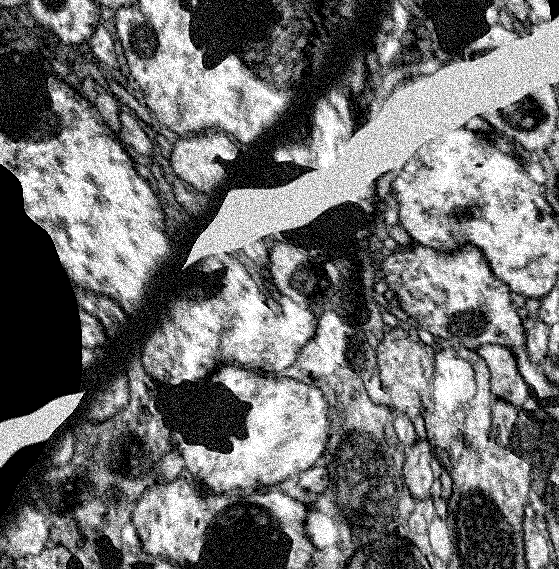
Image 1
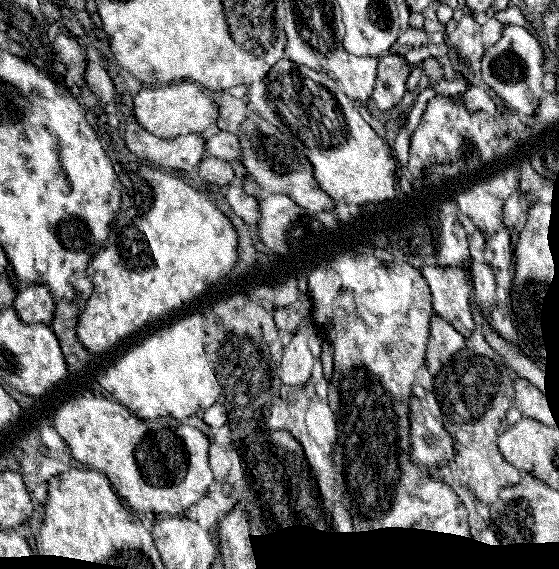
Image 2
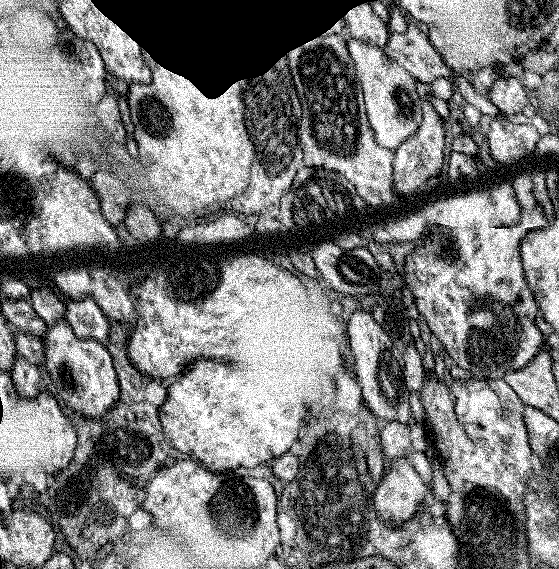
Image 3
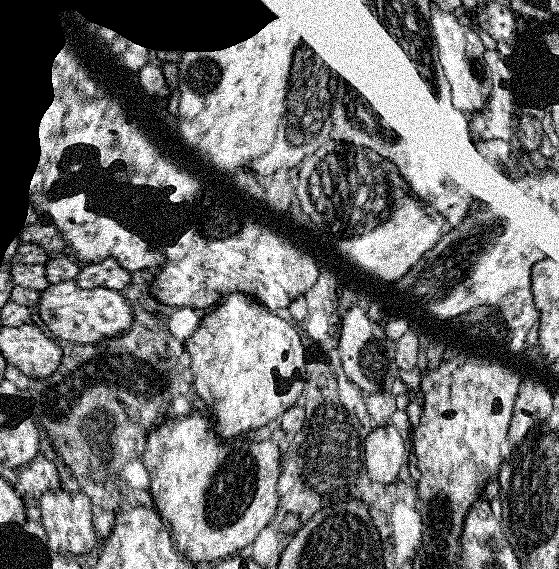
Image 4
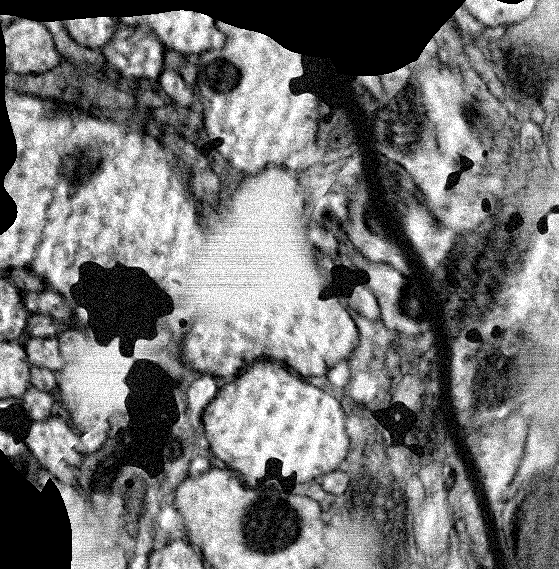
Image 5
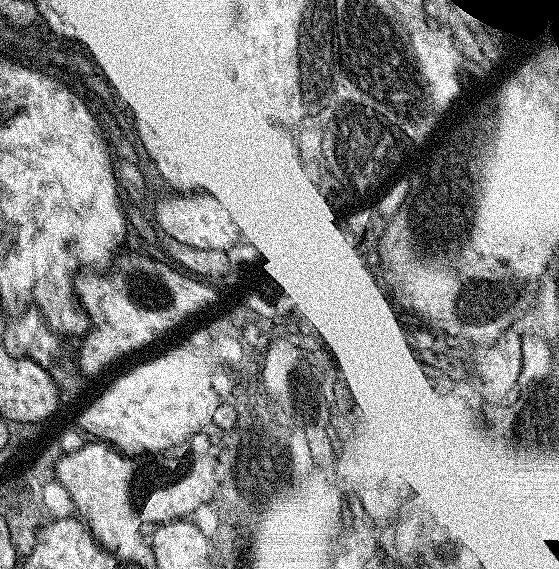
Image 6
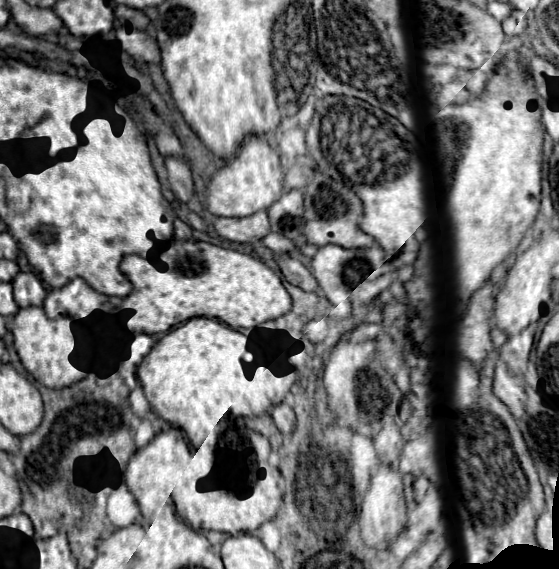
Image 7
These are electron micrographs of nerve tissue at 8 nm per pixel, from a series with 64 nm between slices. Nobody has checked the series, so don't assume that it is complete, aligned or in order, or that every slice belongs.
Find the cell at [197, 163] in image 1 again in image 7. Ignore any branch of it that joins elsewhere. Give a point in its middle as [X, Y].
[256, 183]

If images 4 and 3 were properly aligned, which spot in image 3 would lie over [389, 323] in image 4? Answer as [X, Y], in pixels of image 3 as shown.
[396, 341]

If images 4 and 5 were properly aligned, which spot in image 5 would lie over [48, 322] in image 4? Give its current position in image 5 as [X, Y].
[70, 413]

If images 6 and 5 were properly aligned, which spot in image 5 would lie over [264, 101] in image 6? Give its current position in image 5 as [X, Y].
[267, 150]

